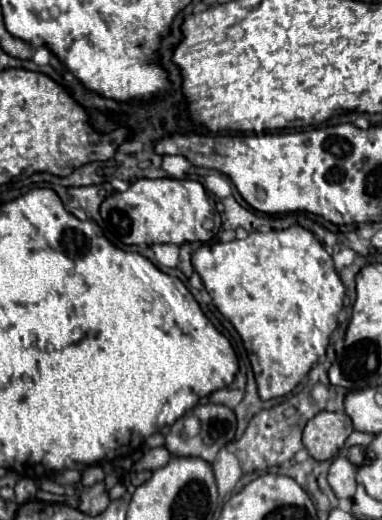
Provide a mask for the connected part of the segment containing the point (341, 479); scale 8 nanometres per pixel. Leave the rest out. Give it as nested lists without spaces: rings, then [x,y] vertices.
[[[339,456],[333,460],[327,480],[339,500],[351,500],[351,496],[355,494],[355,472],[357,470],[347,458]]]

